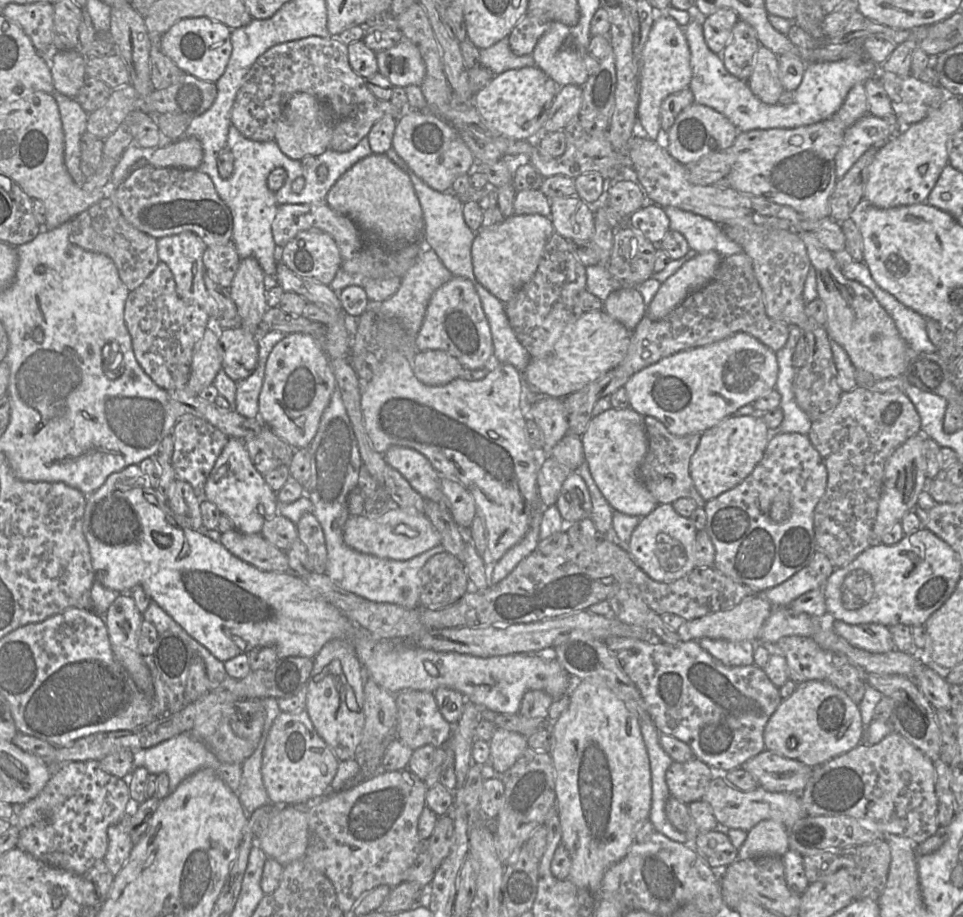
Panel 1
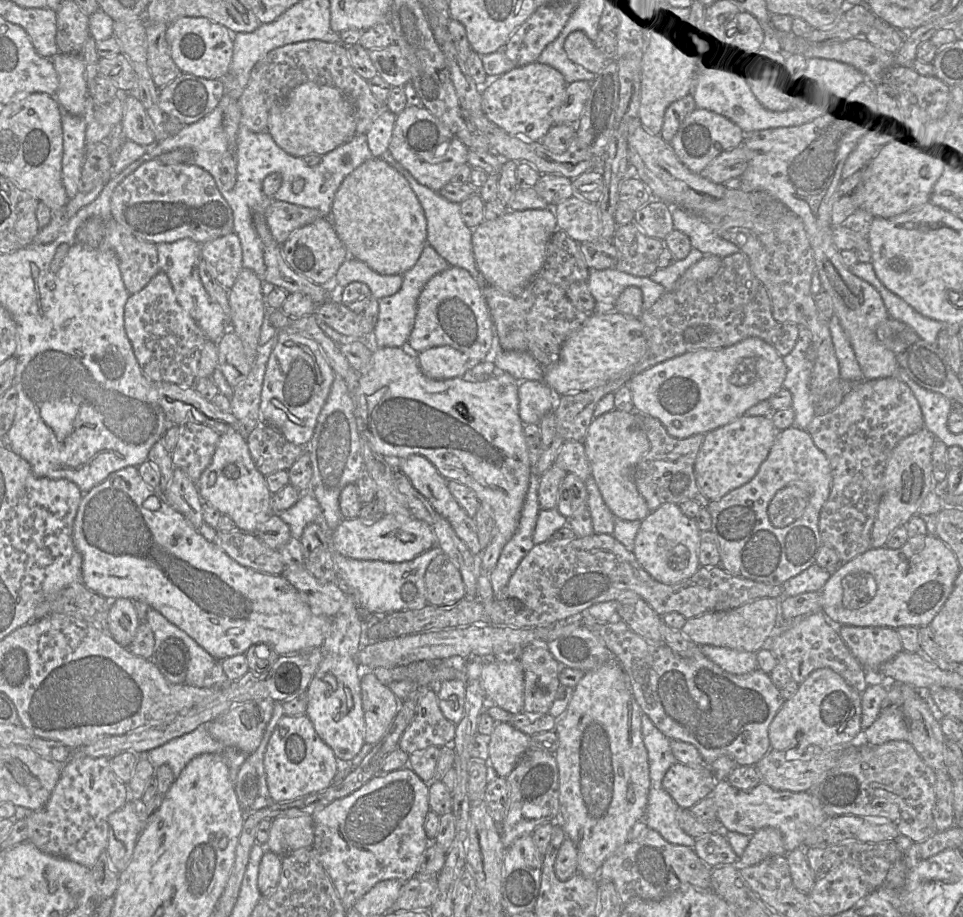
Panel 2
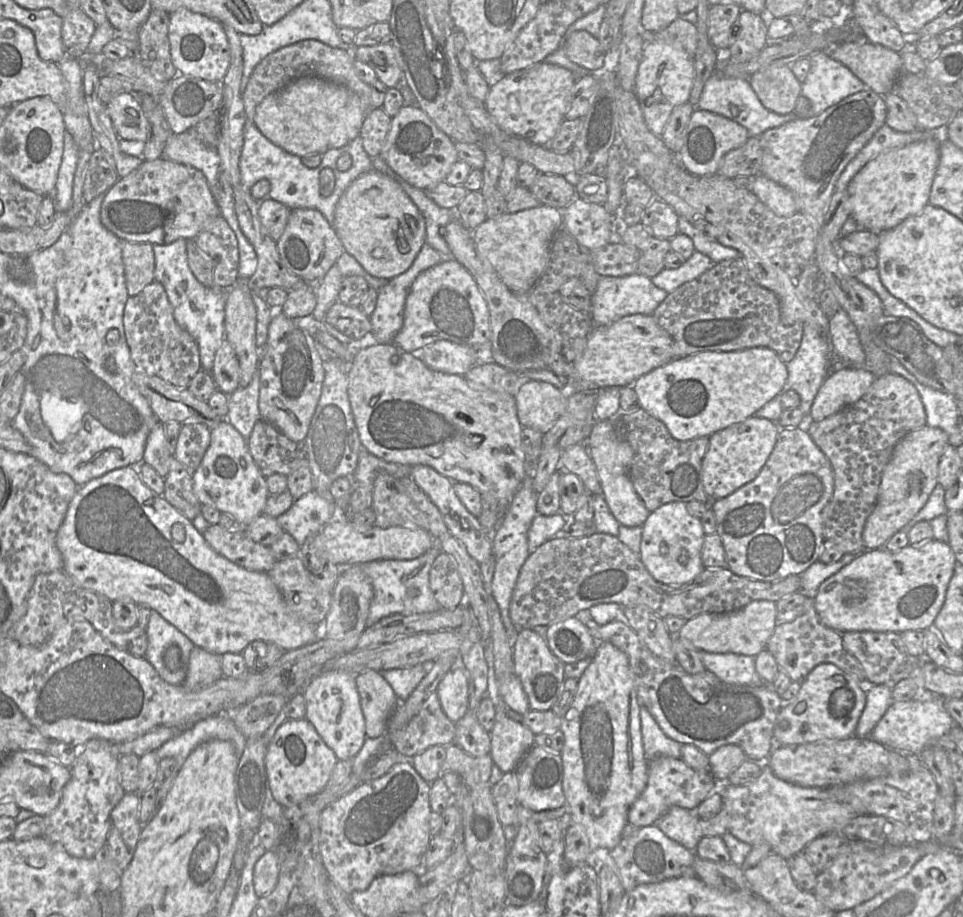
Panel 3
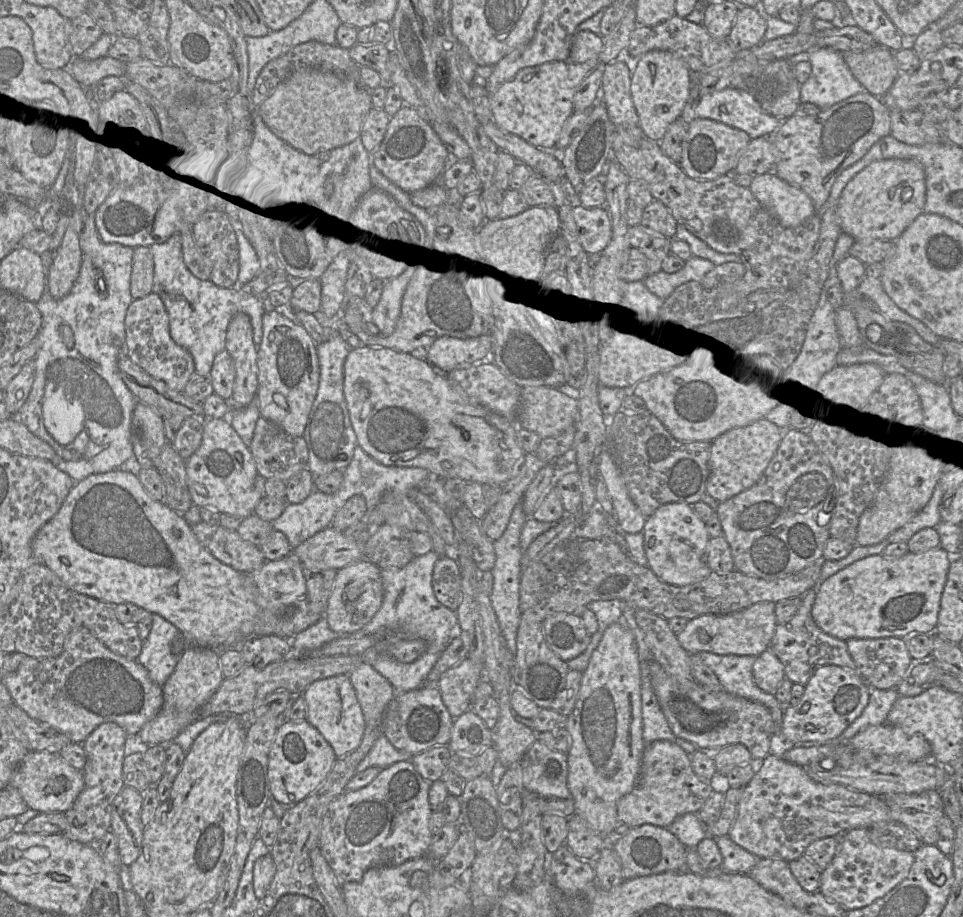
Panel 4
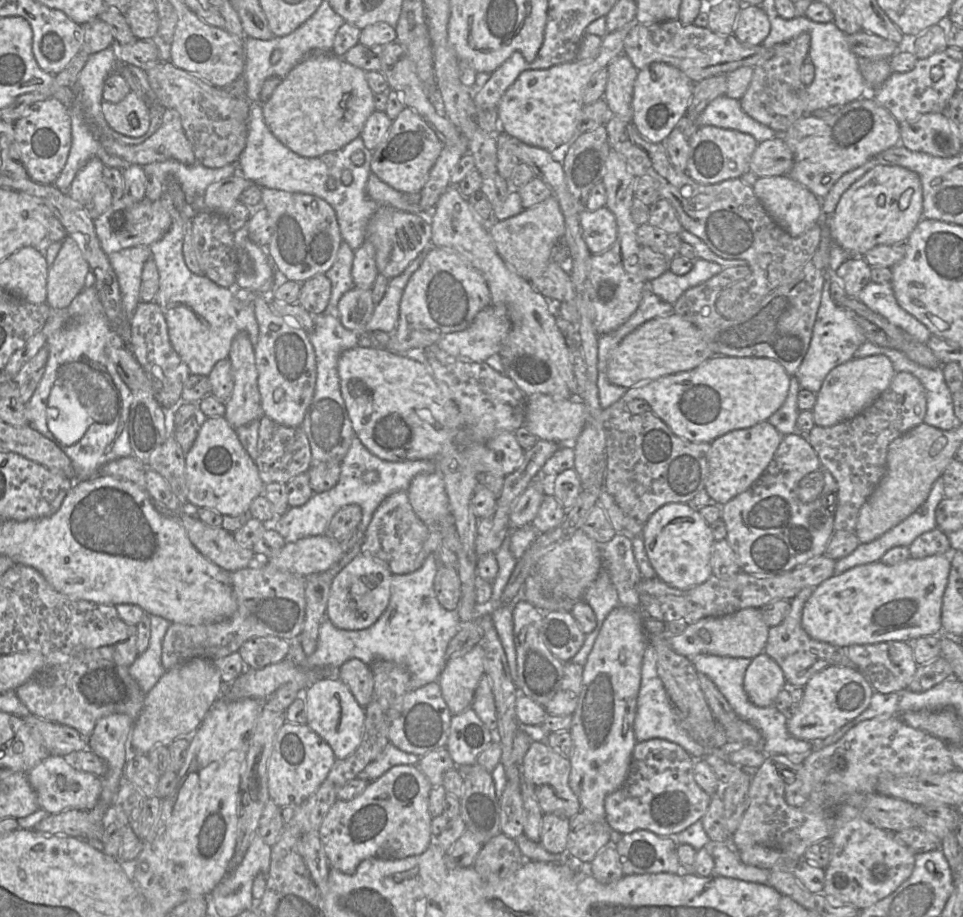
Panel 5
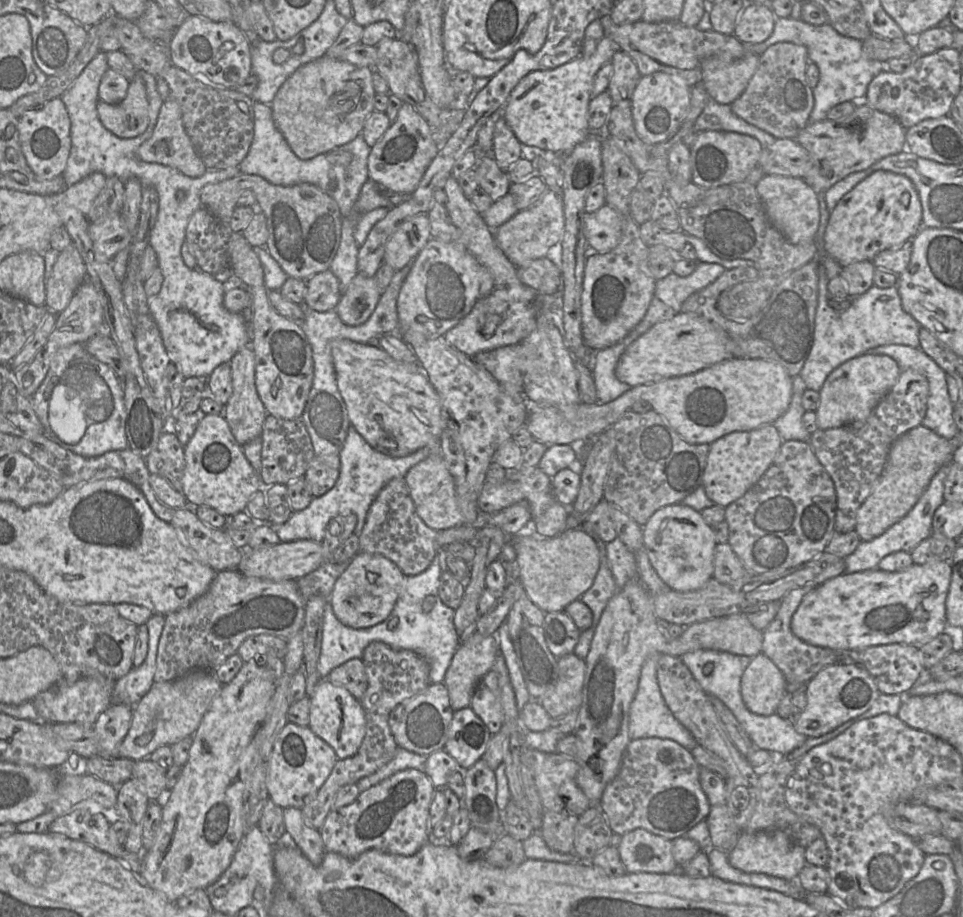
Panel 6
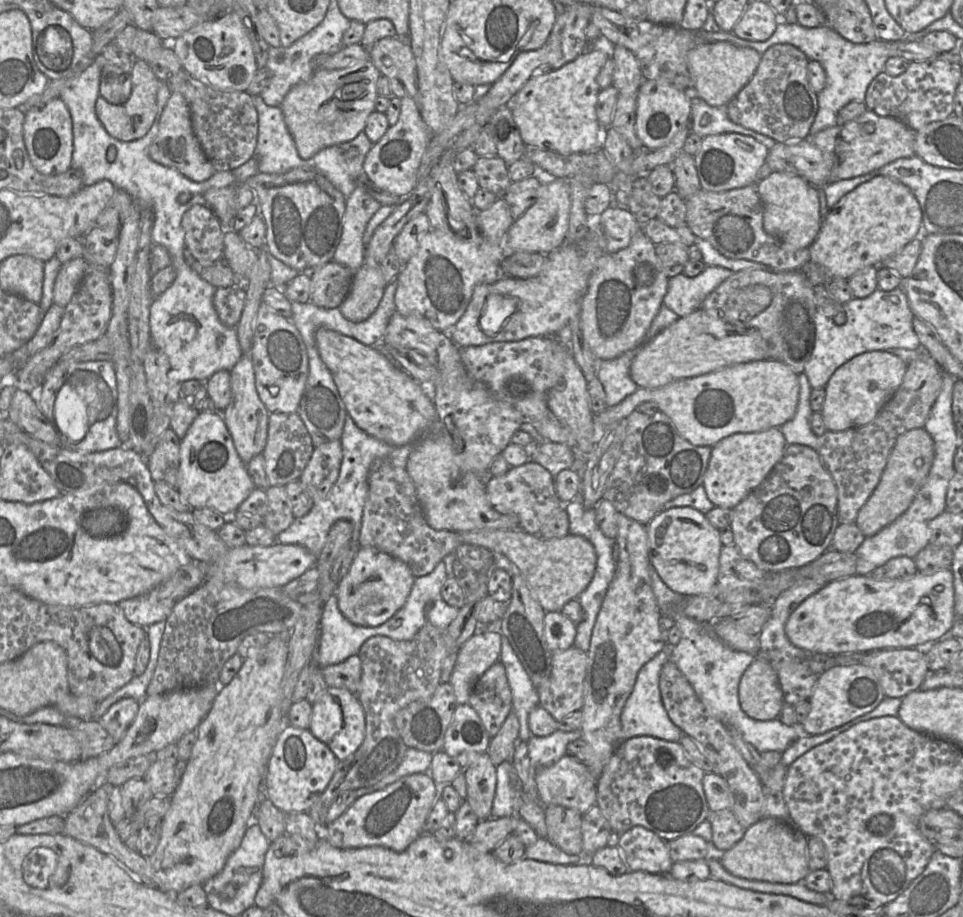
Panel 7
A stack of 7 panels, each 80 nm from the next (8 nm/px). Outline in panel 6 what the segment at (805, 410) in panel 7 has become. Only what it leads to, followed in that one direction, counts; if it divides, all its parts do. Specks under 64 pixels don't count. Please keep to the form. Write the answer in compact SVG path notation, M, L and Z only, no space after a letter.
M797 375L792 379L792 397L786 412L777 418L772 424L777 428L783 441L799 440L810 441L809 433L804 427L802 417L805 409L802 405L802 395L807 389L802 377Z

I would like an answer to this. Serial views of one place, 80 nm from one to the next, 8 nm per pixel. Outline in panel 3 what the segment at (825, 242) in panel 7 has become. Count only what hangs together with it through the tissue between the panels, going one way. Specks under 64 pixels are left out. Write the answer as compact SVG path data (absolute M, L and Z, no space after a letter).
M929 138L884 151L857 173L846 190L850 215L861 229L875 234L890 230L906 218L918 215L929 204L933 179L939 165L939 146L938 139Z

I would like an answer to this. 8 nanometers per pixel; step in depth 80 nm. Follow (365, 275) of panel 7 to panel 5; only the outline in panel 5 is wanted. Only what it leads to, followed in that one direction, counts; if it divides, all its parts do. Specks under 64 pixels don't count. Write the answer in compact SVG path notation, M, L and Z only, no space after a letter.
M356 286L347 291L339 300L336 316L342 325L358 335L372 333L366 331L375 303L372 299L371 289L362 289Z

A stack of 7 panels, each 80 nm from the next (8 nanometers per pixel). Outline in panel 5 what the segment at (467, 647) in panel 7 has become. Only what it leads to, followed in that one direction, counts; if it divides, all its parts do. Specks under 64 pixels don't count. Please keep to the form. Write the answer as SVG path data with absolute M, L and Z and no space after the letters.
M477 644L468 652L458 654L447 660L437 682L452 715L460 714L471 707L477 685L485 675L484 657L485 652L482 645Z

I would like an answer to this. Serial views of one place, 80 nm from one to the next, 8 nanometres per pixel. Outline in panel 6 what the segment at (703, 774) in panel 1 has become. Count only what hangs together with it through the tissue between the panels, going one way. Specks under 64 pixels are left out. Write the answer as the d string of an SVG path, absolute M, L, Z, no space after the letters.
M671 739L631 740L619 772L605 787L598 807L613 833L625 835L642 828L672 841L685 836L710 812L711 805L700 785L700 768L691 752Z

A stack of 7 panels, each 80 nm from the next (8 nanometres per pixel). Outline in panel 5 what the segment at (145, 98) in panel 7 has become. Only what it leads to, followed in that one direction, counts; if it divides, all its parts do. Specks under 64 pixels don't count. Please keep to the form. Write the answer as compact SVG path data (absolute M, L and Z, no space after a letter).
M130 91L120 102L102 101L103 116L111 129L128 137L140 137L150 125L148 103Z

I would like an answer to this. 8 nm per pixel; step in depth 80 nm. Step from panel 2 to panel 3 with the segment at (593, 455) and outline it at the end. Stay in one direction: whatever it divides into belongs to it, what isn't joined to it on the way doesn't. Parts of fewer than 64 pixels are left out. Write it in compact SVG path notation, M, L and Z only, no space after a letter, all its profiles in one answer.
M614 419L595 421L587 439L582 442L596 467L597 475L604 497L613 516L626 527L642 526L648 518L650 511L636 493L629 477L629 464L634 456L631 445L620 438Z

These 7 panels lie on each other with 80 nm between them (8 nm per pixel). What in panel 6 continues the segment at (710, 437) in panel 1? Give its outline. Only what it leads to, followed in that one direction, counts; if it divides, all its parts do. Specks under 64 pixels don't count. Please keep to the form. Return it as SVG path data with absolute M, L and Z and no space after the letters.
M773 424L753 430L734 431L710 444L703 487L715 505L726 507L753 487L774 461L783 439Z

